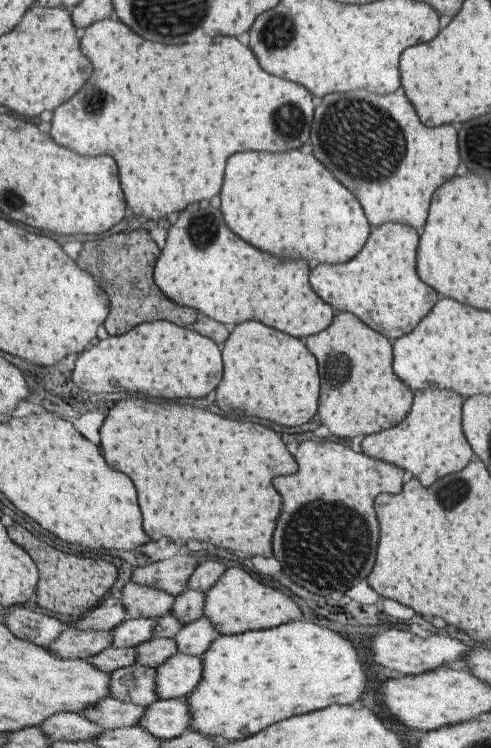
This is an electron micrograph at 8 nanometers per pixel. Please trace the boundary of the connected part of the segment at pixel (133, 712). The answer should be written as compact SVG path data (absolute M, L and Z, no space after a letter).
M112 696L94 706L88 706L80 712L86 720L98 724L105 729L128 728L139 724L146 708L140 705L124 702Z

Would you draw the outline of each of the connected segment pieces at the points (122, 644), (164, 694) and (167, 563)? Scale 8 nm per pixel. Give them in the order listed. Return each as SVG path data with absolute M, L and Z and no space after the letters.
M151 618L126 619L112 633L112 647L128 648L150 640L155 634L156 621Z
M177 652L156 668L159 699L187 697L203 680L203 657Z
M178 553L172 558L134 568L130 580L134 584L178 596L180 592L188 589L190 574L196 567L194 556Z

